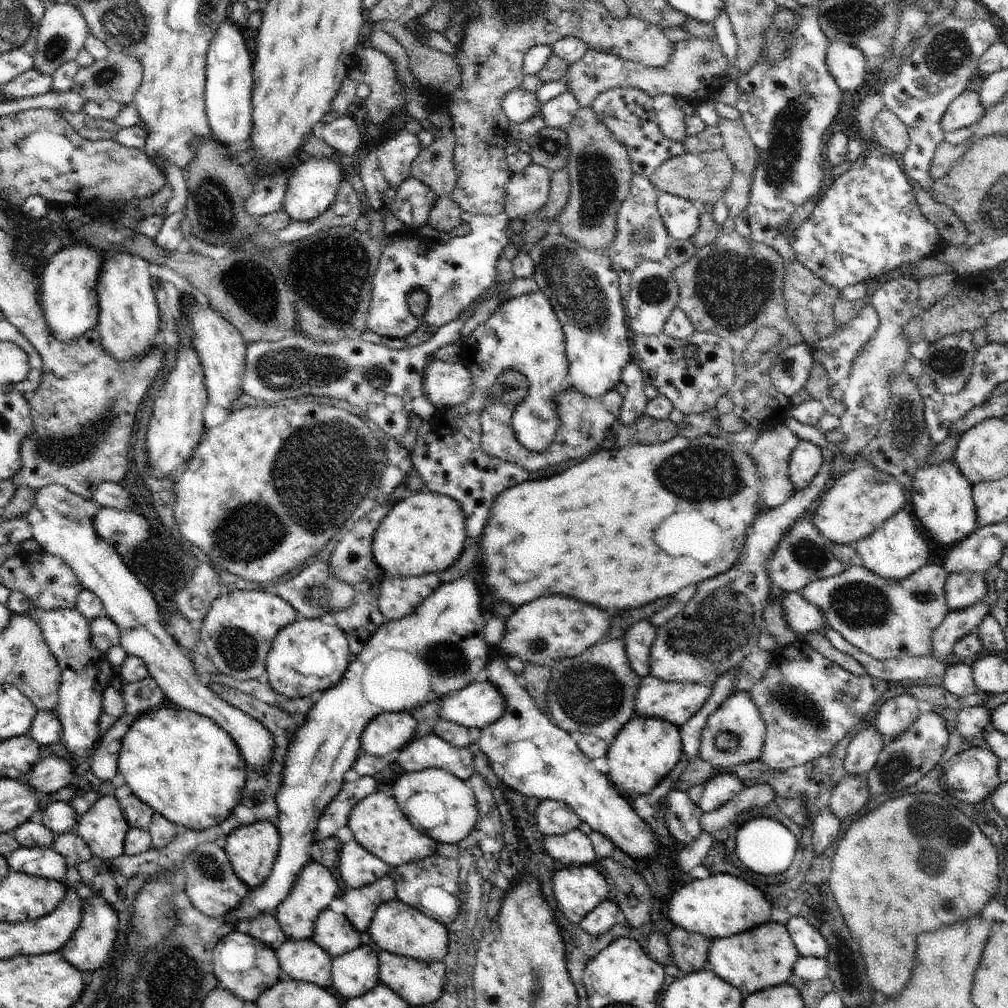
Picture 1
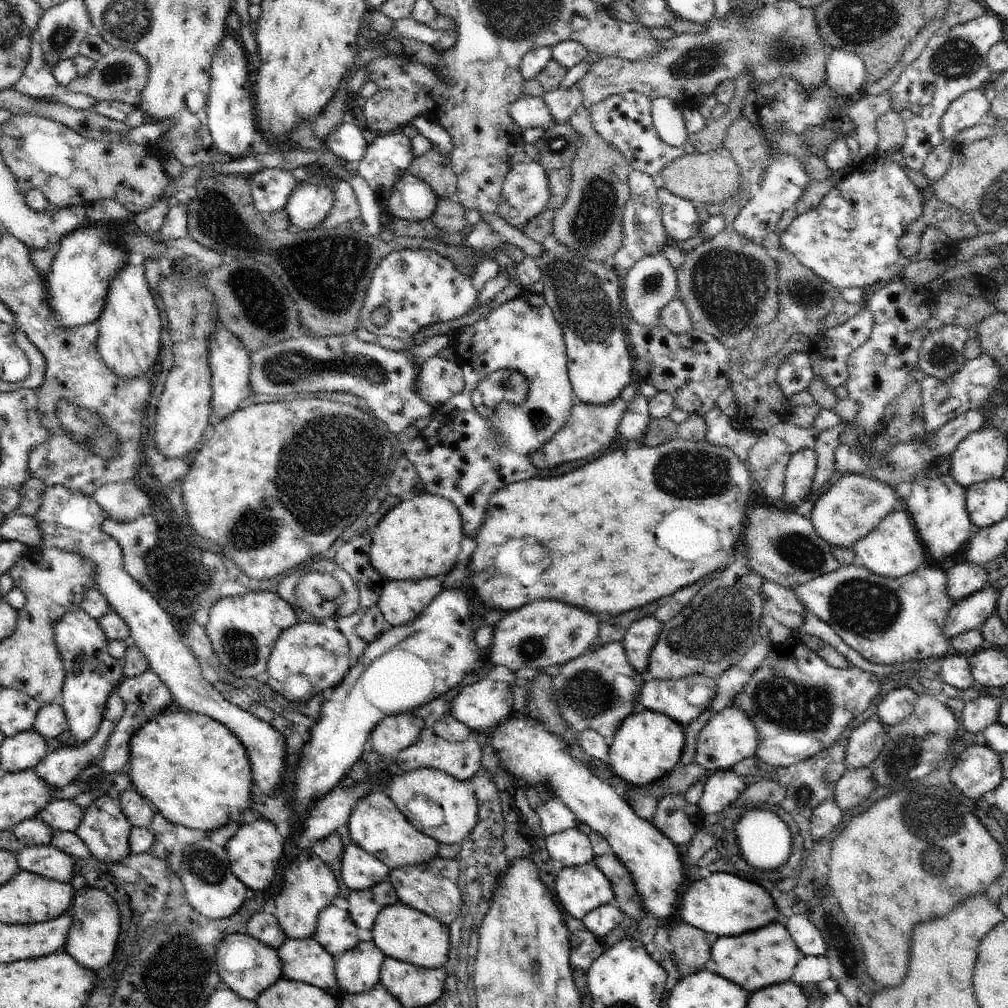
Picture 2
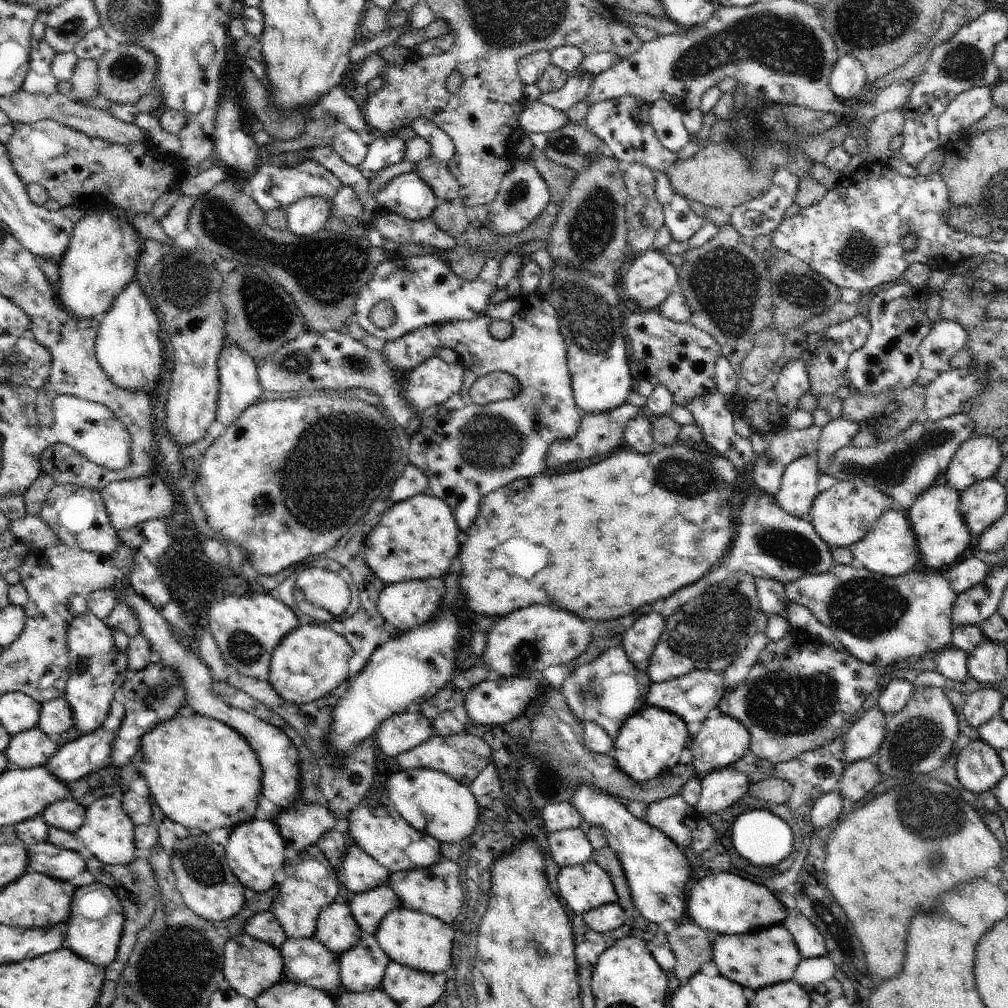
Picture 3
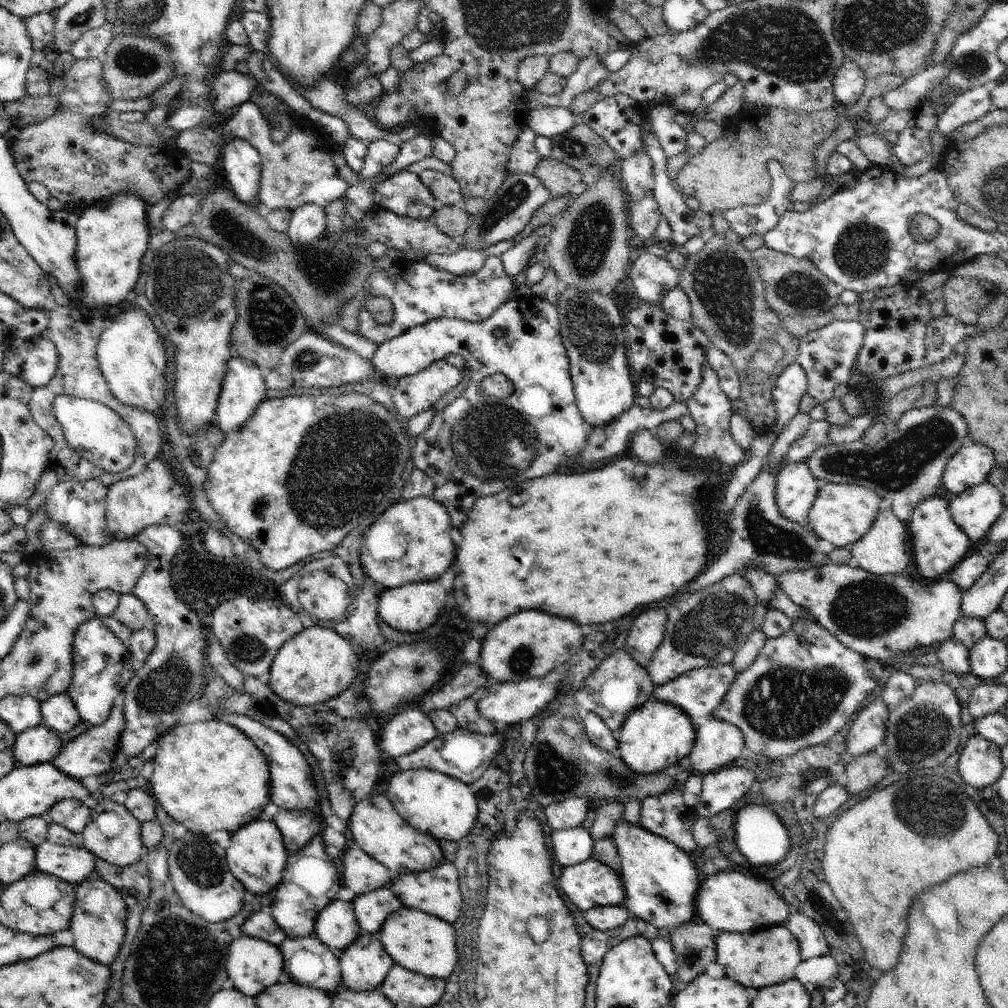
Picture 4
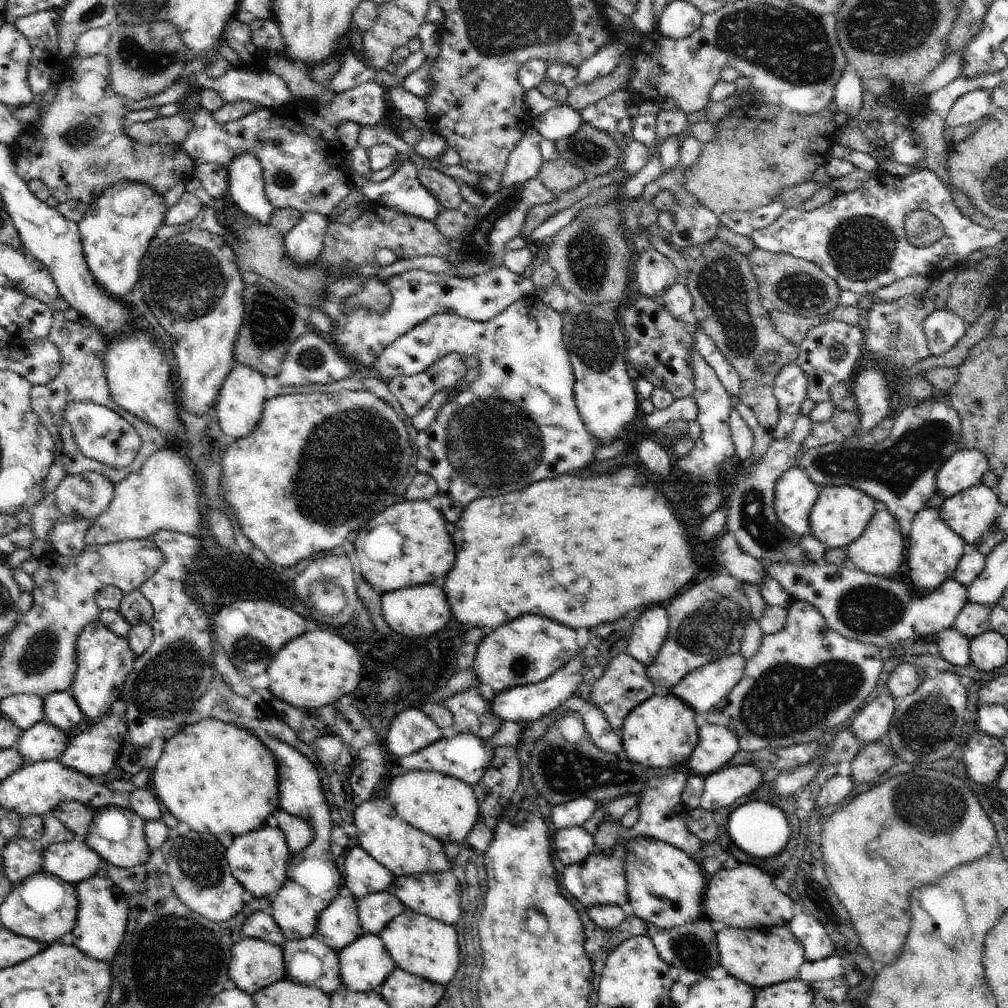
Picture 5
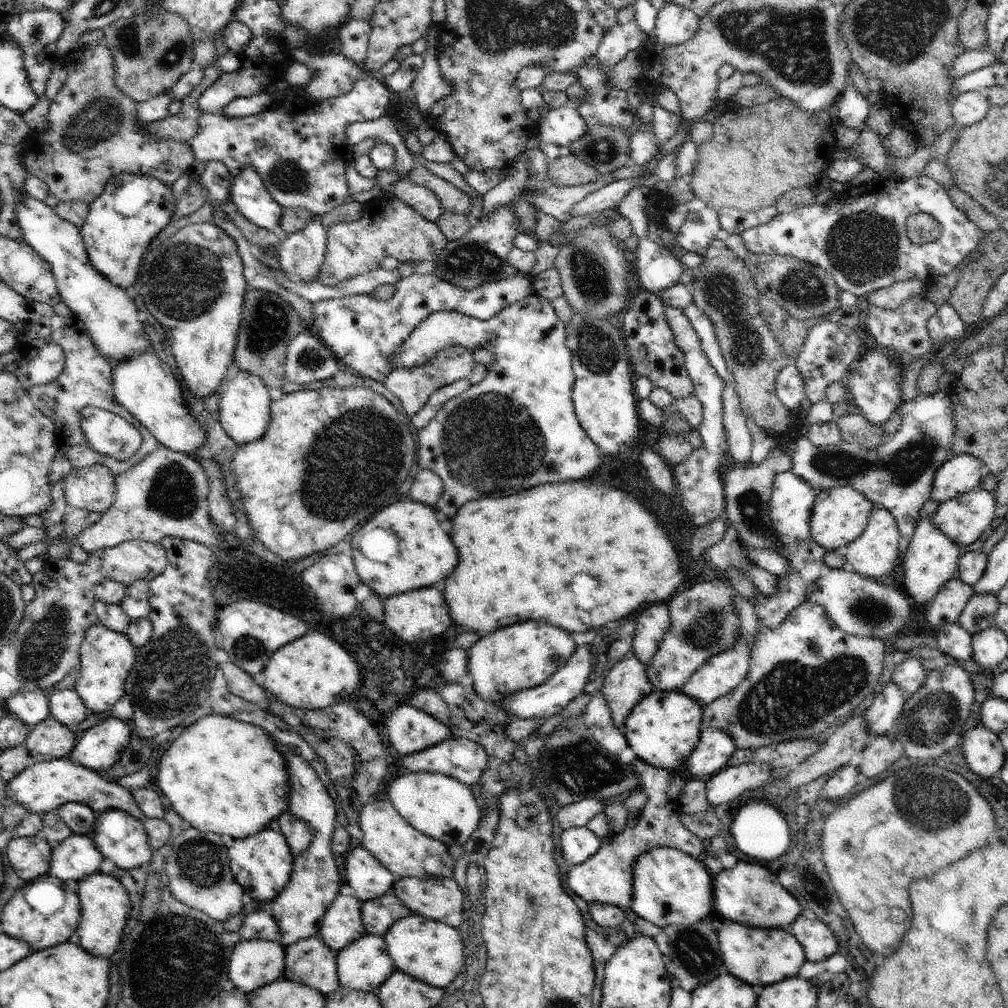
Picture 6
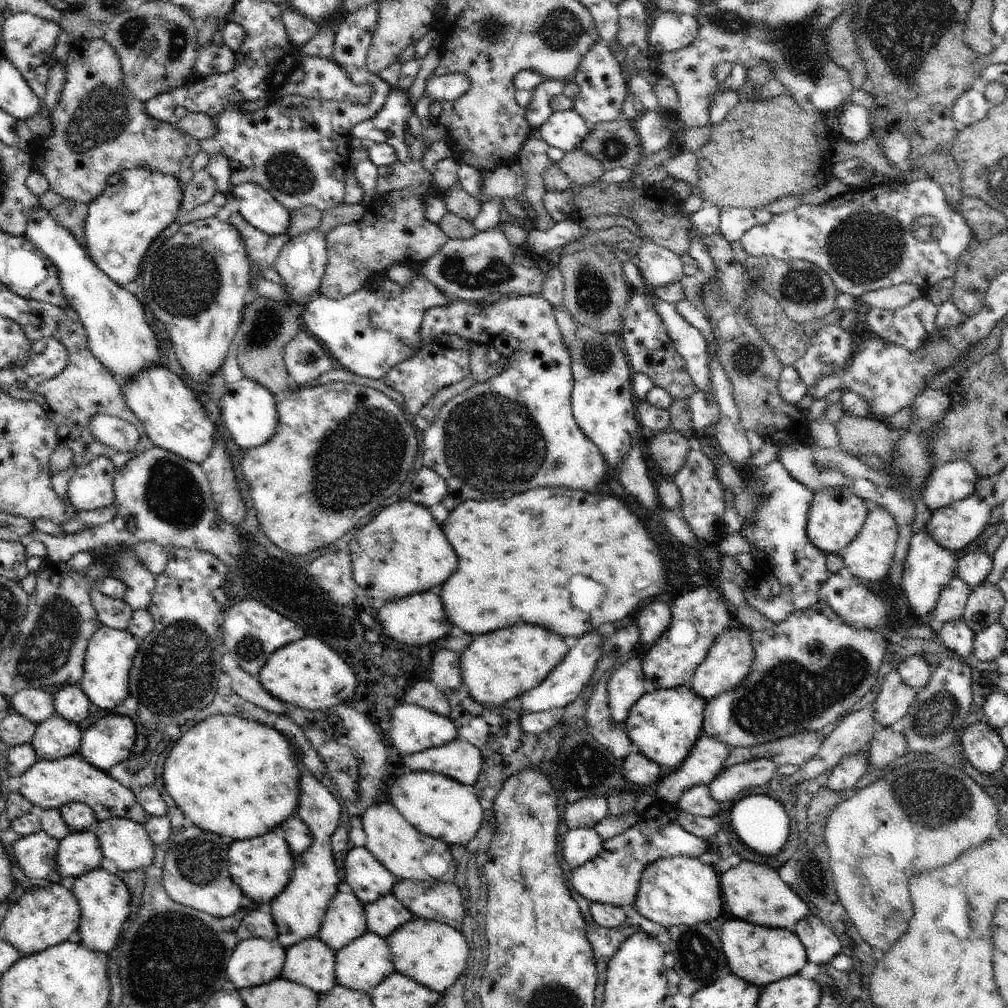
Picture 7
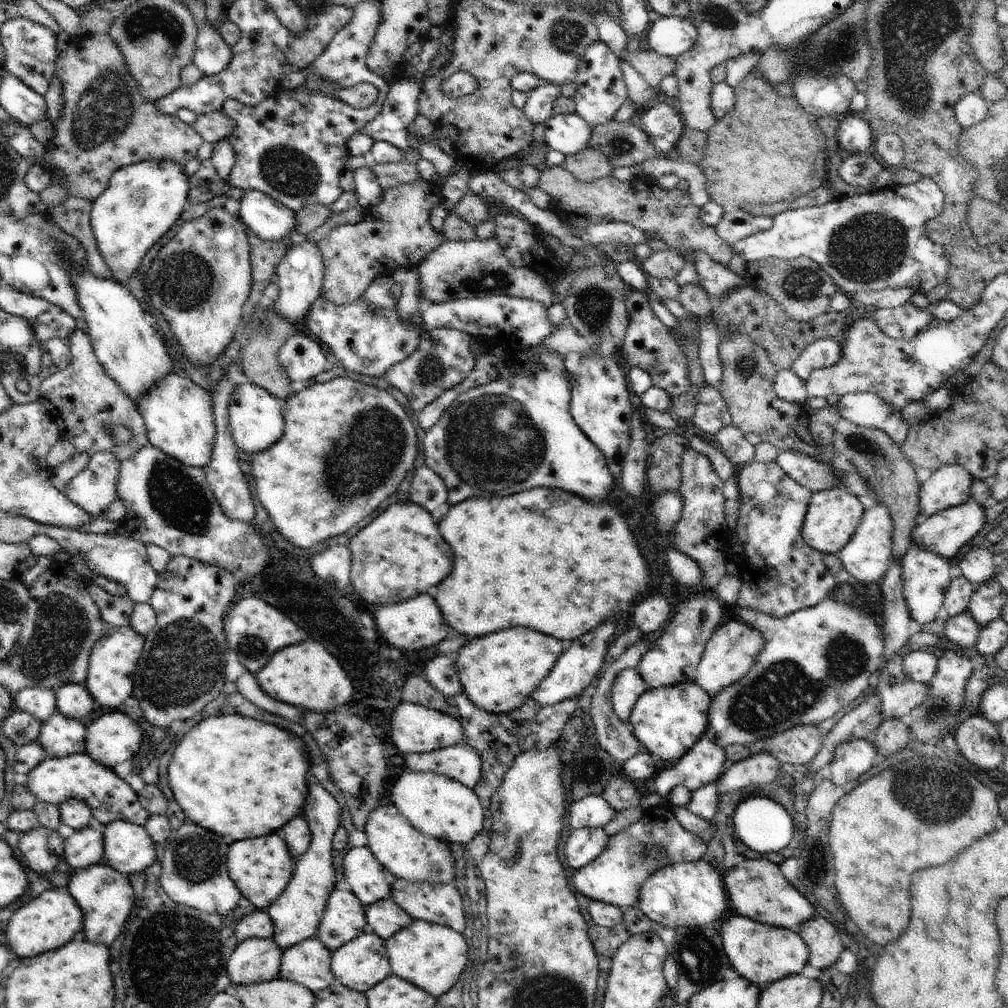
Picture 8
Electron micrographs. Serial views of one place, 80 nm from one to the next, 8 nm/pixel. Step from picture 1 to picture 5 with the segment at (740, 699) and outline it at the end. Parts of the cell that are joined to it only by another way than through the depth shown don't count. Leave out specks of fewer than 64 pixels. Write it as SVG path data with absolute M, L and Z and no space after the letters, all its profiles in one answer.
M707 723L698 734L698 744L687 762L691 774L706 777L727 766L741 750L738 736L726 726Z

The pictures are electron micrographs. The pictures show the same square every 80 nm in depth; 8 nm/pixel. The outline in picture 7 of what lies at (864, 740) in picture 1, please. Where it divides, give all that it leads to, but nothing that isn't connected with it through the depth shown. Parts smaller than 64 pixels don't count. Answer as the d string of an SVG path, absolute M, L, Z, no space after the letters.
M897 669L891 670L884 677L874 702L875 719L882 727L890 727L906 714L919 692L919 689L906 684L901 679Z

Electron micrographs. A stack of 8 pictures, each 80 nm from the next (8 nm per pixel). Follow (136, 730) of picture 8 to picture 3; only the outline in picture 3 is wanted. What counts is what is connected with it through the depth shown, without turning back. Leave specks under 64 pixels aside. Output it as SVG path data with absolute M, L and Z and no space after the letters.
M113 700L110 706L110 712L106 716L106 720L96 732L84 734L80 738L76 738L72 742L68 742L59 748L59 750L50 758L46 766L52 774L55 774L60 780L66 784L90 776L90 774L97 773L104 770L107 766L111 765L112 758L112 742L116 737L116 732L122 724L125 716L125 709L122 703Z

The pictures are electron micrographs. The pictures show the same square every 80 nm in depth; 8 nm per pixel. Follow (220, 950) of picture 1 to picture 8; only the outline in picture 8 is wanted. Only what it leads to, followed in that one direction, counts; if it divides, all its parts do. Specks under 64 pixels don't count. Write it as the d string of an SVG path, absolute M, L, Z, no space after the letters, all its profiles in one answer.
M250 937L238 942L228 960L234 984L263 983L279 976L284 949L273 938Z

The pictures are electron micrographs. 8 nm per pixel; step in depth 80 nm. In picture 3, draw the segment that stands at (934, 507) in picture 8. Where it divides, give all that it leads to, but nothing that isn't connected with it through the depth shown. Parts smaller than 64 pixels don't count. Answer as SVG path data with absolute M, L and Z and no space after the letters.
M975 436L962 442L946 468L950 488L962 493L972 484L994 478L1003 465L1002 448L992 436Z

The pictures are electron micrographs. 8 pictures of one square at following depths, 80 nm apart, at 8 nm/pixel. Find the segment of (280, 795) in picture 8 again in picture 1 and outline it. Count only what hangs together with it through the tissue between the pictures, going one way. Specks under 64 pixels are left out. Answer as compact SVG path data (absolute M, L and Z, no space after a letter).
M169 704L150 710L142 714L124 734L118 754L118 772L124 776L132 794L146 802L155 813L164 816L165 820L186 827L192 834L218 826L241 804L242 790L246 784L245 761L230 734L208 716Z

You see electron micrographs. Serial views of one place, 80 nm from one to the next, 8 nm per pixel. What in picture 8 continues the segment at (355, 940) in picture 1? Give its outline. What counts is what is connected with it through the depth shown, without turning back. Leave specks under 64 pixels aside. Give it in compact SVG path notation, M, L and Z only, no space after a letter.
M337 887L329 894L316 937L334 952L368 929L365 908L352 891Z

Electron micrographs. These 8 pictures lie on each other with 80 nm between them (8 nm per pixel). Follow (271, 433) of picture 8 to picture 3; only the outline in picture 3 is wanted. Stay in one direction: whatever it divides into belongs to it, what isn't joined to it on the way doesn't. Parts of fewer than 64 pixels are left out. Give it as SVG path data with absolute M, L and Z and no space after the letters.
M224 345L219 358L219 395L215 414L216 422L223 425L224 428L234 424L248 407L259 402L262 392L256 361L237 346L229 348Z

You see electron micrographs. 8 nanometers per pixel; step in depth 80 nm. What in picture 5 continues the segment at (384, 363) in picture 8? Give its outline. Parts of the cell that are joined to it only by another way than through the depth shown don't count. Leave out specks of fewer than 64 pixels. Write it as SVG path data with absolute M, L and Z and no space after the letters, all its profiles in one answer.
M504 266L492 268L490 272L472 278L457 278L447 273L435 274L420 269L408 270L393 276L384 282L384 286L390 288L393 300L390 308L383 314L366 308L348 309L344 312L344 303L334 299L326 299L320 308L332 321L332 332L326 334L329 341L344 352L350 361L358 361L358 364L370 370L374 370L373 360L376 356L380 356L380 352L384 352L394 340L398 340L400 336L436 314L448 312L472 321L488 322L516 300L533 296L537 290L530 278L514 274Z

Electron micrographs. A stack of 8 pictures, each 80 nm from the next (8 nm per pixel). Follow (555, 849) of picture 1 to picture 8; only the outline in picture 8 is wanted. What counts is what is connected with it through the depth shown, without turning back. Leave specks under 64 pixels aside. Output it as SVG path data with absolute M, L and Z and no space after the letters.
M600 827L574 829L564 844L568 866L577 871L590 864L604 852L609 838Z

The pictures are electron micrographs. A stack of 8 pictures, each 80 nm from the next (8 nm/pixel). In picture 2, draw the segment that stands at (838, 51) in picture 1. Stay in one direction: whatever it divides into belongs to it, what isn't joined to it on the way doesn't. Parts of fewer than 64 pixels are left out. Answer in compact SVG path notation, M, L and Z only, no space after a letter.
M834 48L826 62L826 82L839 96L853 98L853 94L866 87L866 66L856 52Z

